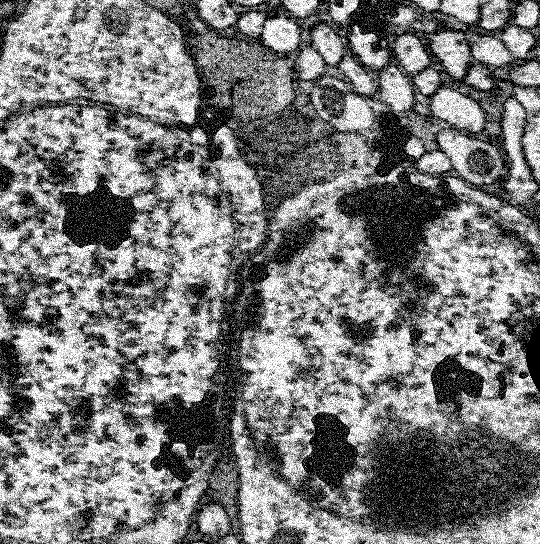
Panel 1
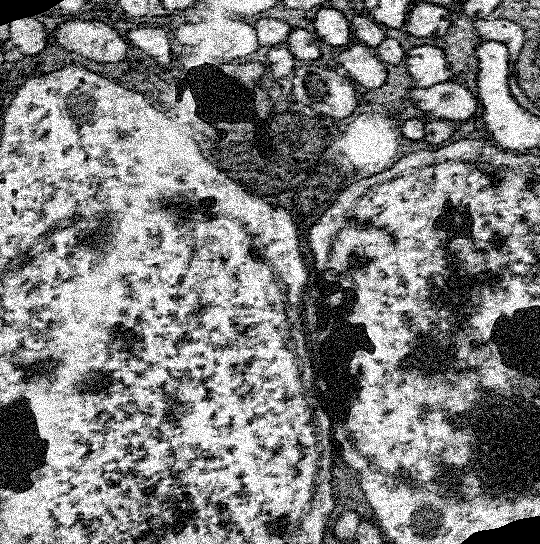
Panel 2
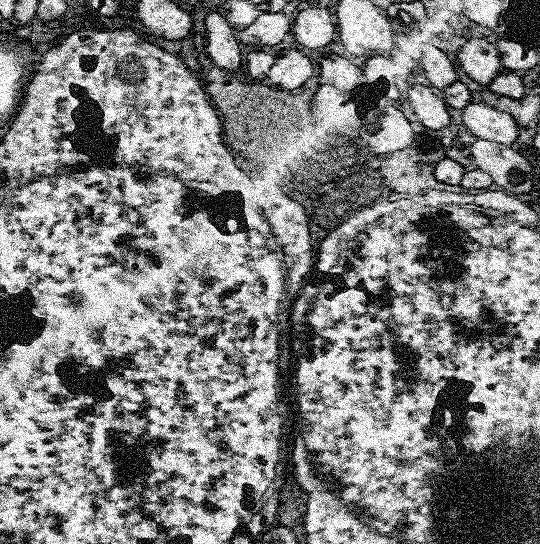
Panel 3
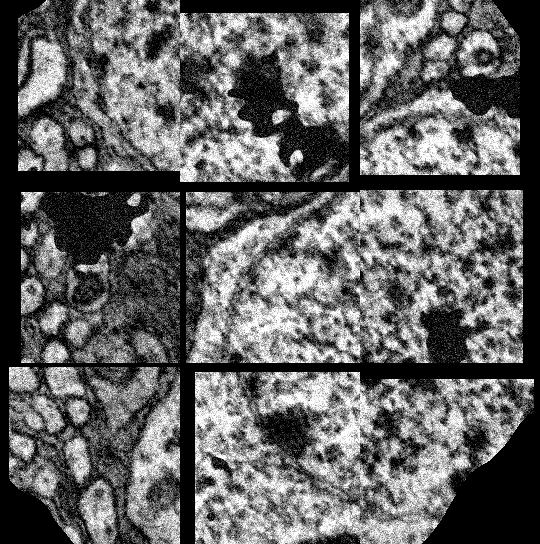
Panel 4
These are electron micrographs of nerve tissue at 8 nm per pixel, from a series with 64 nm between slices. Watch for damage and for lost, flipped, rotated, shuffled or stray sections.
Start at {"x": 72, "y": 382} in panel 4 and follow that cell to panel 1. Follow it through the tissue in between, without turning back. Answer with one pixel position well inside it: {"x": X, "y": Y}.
{"x": 283, "y": 35}

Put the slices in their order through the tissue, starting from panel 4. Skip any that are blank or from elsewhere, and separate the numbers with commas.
4, 2, 3, 1

